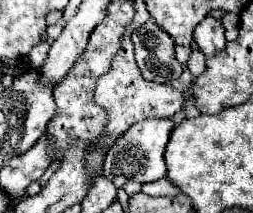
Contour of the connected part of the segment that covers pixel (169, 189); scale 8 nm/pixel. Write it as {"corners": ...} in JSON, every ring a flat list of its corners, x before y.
{"corners":[[163,177,163,179,155,181,155,183,145,183,143,185,143,193,153,195,153,197,165,197,165,195,171,195,173,197,173,195,179,193,179,187,173,185,173,183,169,183,167,177]]}

